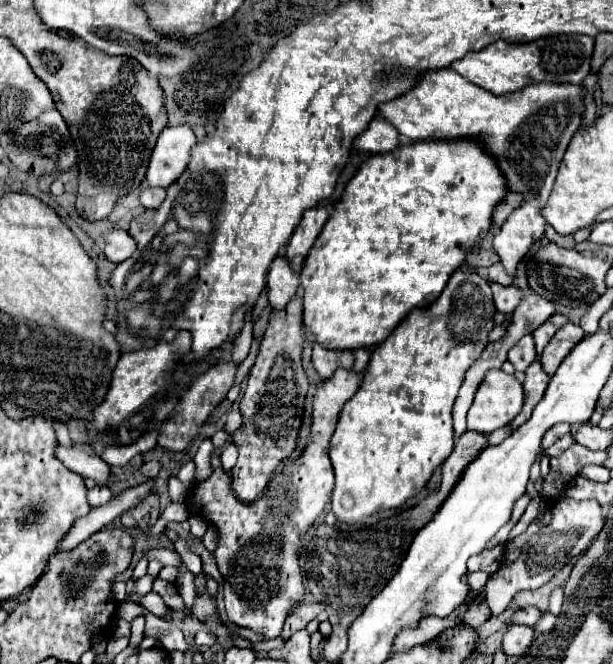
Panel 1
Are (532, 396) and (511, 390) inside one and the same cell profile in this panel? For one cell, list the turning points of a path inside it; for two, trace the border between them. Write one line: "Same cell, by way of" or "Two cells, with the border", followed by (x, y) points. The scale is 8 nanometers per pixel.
Two cells, with the border (510, 424), (513, 422), (513, 419), (515, 419), (515, 417), (521, 412), (521, 409), (525, 404), (525, 392), (523, 389), (523, 384)

